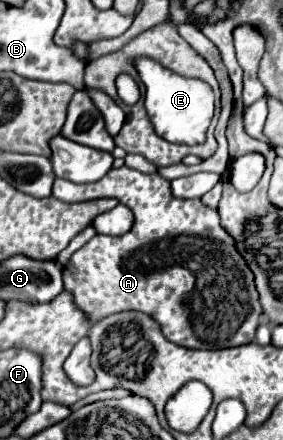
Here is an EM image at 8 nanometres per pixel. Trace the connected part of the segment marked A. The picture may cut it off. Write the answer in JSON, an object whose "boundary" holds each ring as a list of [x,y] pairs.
{"boundary":[[[112,168],[104,178],[90,184],[74,184],[68,180],[54,180],[52,196],[68,203],[99,198],[116,198],[120,204],[132,208],[134,224],[122,236],[96,236],[86,246],[76,250],[62,268],[64,288],[72,292],[74,302],[90,316],[104,318],[118,310],[140,310],[150,314],[162,328],[162,334],[184,348],[230,348],[254,340],[260,324],[260,302],[254,286],[254,276],[242,256],[234,250],[234,240],[220,228],[216,210],[210,210],[202,200],[174,198],[170,182],[158,174],[142,174],[132,168]]]}

